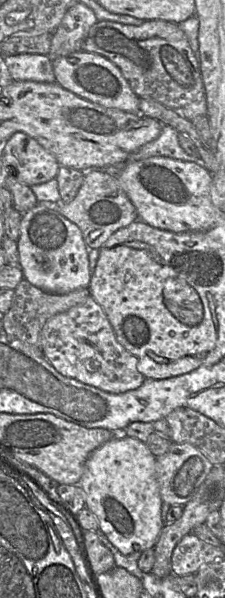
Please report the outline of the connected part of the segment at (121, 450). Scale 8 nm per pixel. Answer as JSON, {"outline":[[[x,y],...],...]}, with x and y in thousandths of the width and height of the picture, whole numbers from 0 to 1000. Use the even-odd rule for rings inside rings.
{"outline":[[[556,731],[533,734],[502,734],[453,742],[444,747],[418,753],[387,768],[373,779],[373,789],[351,808],[316,811],[351,811],[369,818],[378,823],[382,849],[391,849],[427,863],[440,875],[440,886],[547,928],[578,928],[596,923],[640,923],[644,920],[689,913],[707,893],[733,878],[716,863],[724,838],[711,829],[707,809],[698,804],[693,764],[667,756],[644,741],[591,731]]]}

